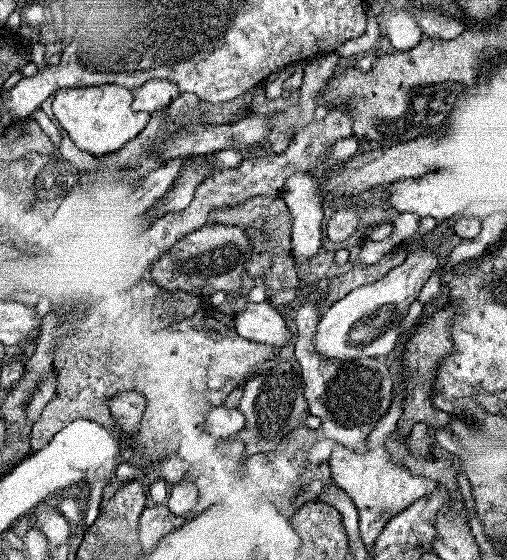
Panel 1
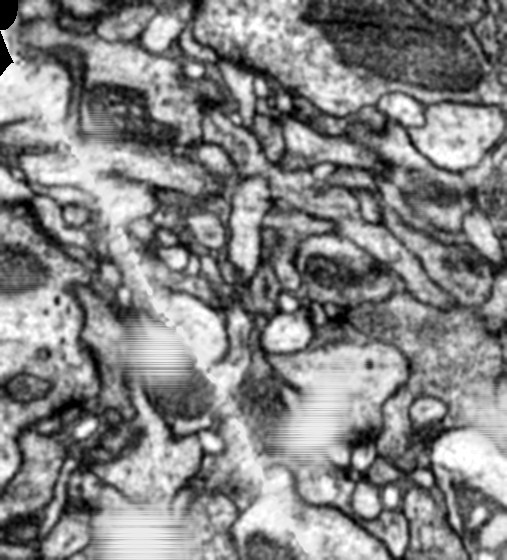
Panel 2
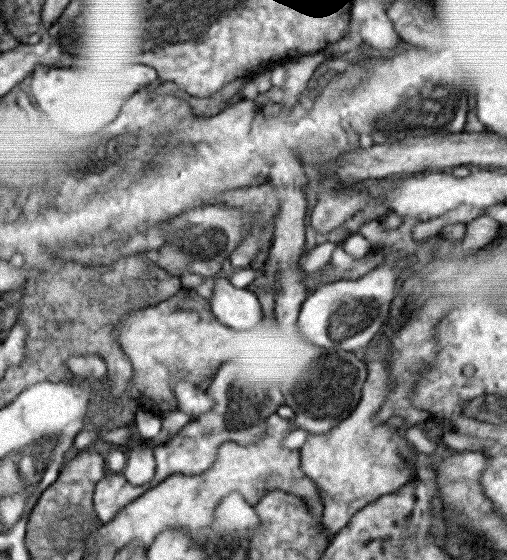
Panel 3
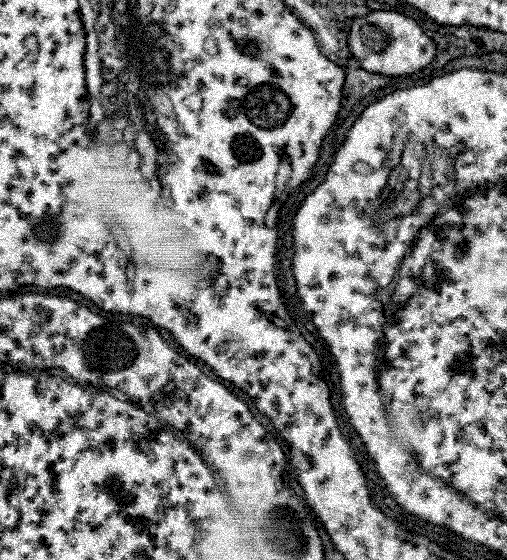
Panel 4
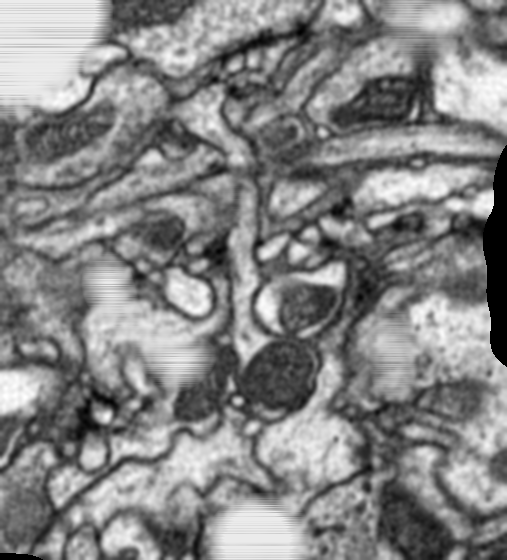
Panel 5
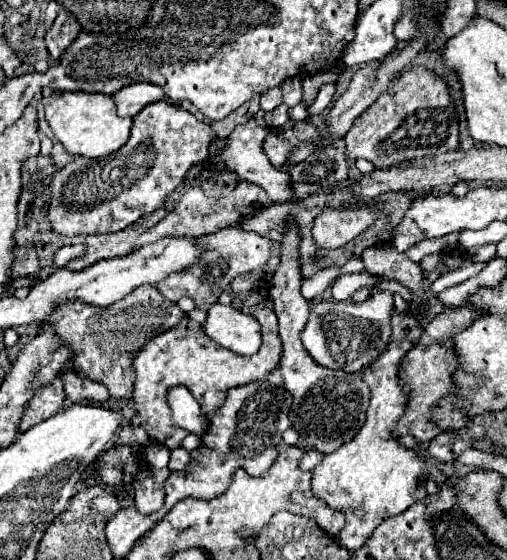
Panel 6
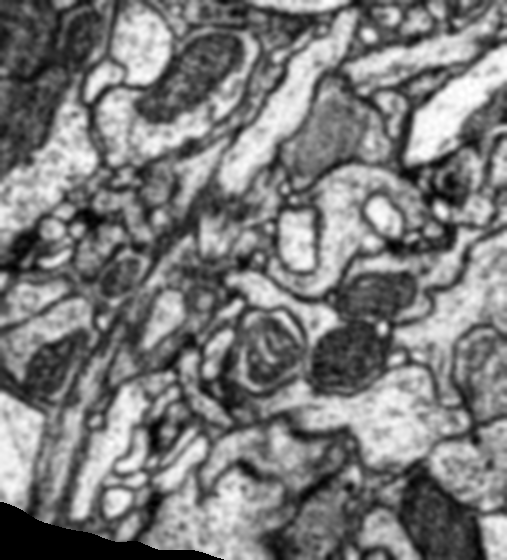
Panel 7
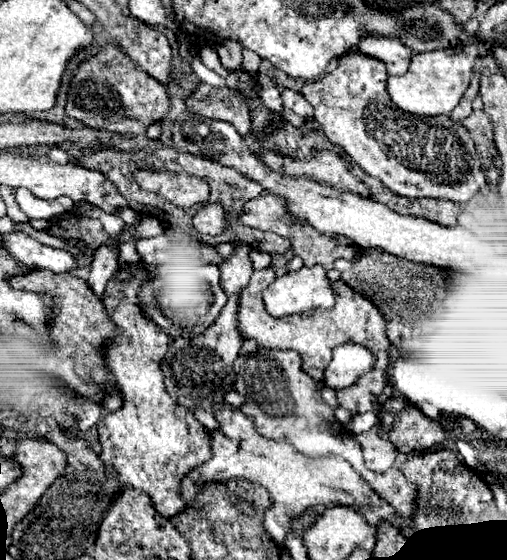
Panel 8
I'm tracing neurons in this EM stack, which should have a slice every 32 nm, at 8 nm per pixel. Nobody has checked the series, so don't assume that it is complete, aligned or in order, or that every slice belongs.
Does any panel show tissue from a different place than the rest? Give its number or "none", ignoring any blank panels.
4

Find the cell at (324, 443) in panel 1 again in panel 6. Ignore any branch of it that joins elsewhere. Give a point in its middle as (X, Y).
(313, 459)

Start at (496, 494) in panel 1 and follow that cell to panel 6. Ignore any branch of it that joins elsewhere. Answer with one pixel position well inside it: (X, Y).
(478, 495)

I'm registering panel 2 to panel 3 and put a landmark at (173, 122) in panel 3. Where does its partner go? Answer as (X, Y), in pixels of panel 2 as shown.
(357, 145)

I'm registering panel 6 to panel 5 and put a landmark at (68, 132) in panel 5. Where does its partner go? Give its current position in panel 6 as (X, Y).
(108, 176)

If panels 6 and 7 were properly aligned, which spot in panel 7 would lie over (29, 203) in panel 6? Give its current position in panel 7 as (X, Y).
(235, 11)

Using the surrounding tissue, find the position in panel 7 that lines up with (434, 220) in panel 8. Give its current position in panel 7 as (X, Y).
(271, 85)

